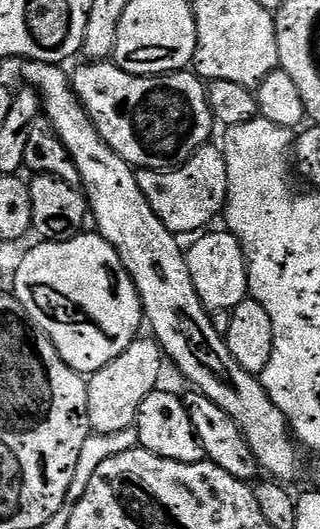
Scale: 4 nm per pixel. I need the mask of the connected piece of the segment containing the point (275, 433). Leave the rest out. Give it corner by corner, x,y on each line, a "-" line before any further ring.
32,62
26,63
24,67
24,83
40,95
49,123
53,125
63,146
67,146
81,175
84,191
88,193
87,199
92,219
94,221
97,219
96,231
119,254
127,274
131,274
141,299
144,319
147,321
148,327
149,324
153,327
152,335
160,344
162,353
168,359
169,356
173,359
174,366
193,383
192,387
196,391
211,398
211,402
215,402
215,406
219,406
233,419
235,426
239,426
247,446
251,446
262,469
273,475
270,477
281,482
290,482
289,480
295,479
301,472
301,456
297,453
298,441
291,435
291,429
284,414
278,410
275,402
271,402
260,379
254,373
243,370
243,366
239,366
239,362
235,362
231,350
225,344
224,335
215,330
209,309
203,306
199,294
195,294
195,282
191,282
185,252
177,245
178,237
169,232
167,226
163,226
163,222
159,222
159,218
151,210
143,190
139,190
137,172
122,156
115,154
115,150
111,150
111,146
107,146
107,142
99,135
97,127
90,122
85,108
73,93
73,85
67,72
65,76
64,67

